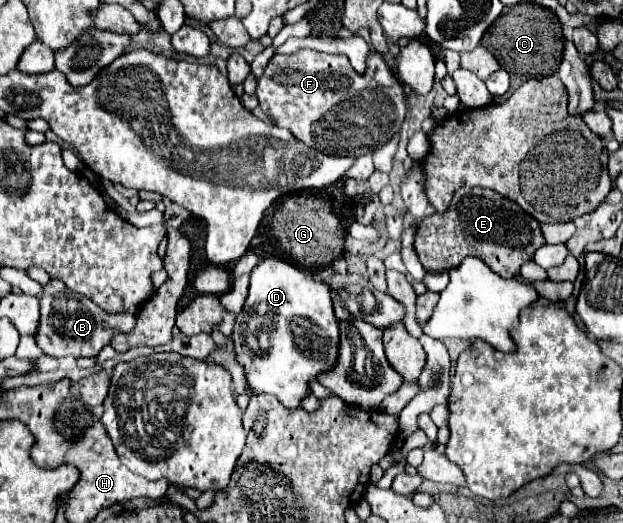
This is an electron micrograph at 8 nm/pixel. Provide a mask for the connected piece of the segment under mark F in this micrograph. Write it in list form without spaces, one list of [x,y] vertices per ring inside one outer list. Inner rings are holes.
[[[299,49],[293,55],[273,55],[257,83],[257,97],[263,113],[271,117],[277,127],[289,129],[311,149],[341,157],[361,157],[383,147],[395,133],[399,133],[407,115],[403,87],[375,51],[367,55],[365,73],[357,73],[345,55],[329,55],[313,49]]]

